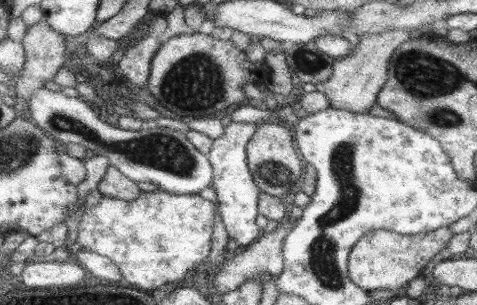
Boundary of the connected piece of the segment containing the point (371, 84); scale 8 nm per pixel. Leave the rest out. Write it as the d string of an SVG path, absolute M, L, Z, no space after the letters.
M391 28L382 31L382 34L364 34L358 37L356 48L352 47L352 52L342 60L333 60L330 78L315 84L315 90L326 96L331 108L356 114L367 113L368 108L376 106L376 98L387 82L387 67L395 49L411 40L408 31L405 28Z

